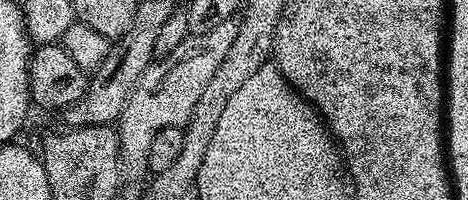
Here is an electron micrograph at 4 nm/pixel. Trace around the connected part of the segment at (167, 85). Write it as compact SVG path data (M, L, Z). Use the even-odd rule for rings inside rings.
M228 22L209 30L209 34L189 35L167 56L166 63L171 65L148 88L135 88L117 120L119 147L124 157L146 157L153 138L160 130L182 128L187 123L189 114L193 114L193 106L197 106L197 97L201 90L205 90L209 78L213 78L217 65L225 59L233 38L237 38L238 29L238 23Z

